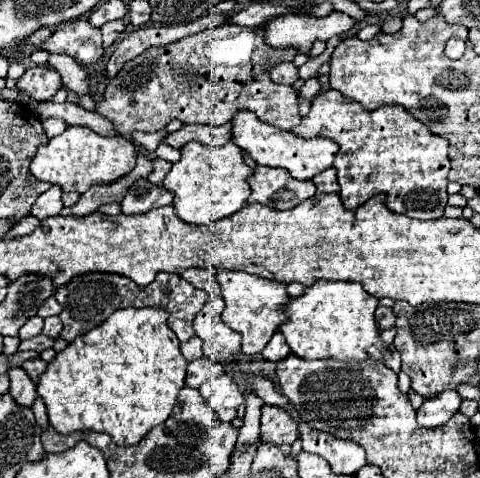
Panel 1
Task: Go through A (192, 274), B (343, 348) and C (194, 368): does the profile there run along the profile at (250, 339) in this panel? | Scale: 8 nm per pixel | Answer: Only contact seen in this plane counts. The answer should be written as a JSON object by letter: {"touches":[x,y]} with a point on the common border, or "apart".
{"A":{"touches":[217,281]},"B":{"touches":[282,313]},"C":"apart"}

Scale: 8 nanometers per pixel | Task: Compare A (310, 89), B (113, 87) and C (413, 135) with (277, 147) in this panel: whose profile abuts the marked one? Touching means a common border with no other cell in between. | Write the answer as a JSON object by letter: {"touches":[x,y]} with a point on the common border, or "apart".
{"A":"apart","B":{"touches":[259,119]},"C":{"touches":[319,136]}}

